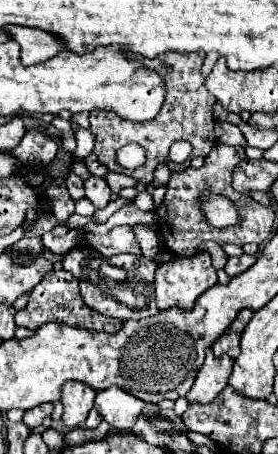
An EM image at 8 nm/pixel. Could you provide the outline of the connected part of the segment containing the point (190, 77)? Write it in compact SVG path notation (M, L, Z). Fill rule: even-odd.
M128 52L128 60L138 60L142 62L146 68L160 72L162 64L170 64L172 72L164 74L164 86L166 86L166 100L162 104L160 114L154 120L148 122L130 122L120 118L116 112L110 110L92 110L90 112L90 130L96 136L96 156L102 164L106 164L112 172L128 172L130 176L138 178L142 184L148 184L152 180L152 172L158 164L167 164L172 172L185 170L190 166L191 159L182 164L174 164L168 161L168 148L172 146L172 142L176 140L188 140L192 144L192 158L206 157L208 152L212 150L212 146L216 144L216 136L214 136L214 116L212 116L212 106L216 104L216 98L206 90L204 86L204 76L200 72L202 68L202 60L204 60L204 52L192 52L192 54L178 54L178 52L166 52L164 56L158 56L154 60L138 56ZM126 142L136 142L146 150L146 162L136 168L136 170L128 170L124 166L118 164L116 160L116 152L126 144Z

